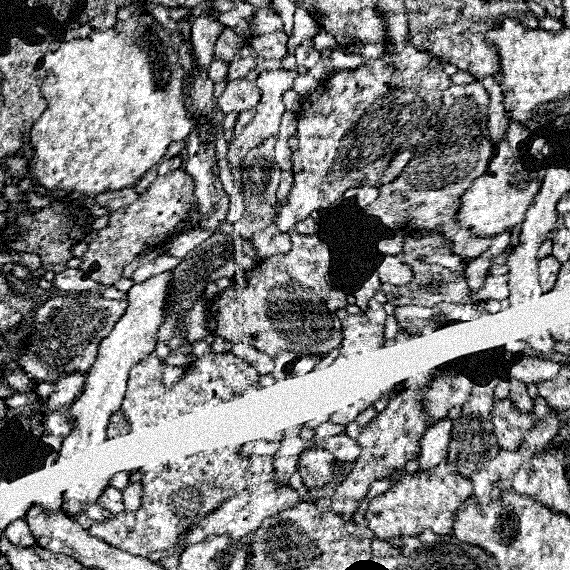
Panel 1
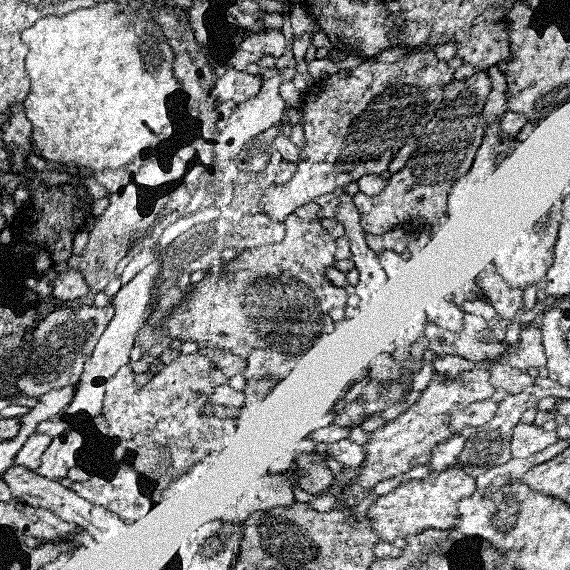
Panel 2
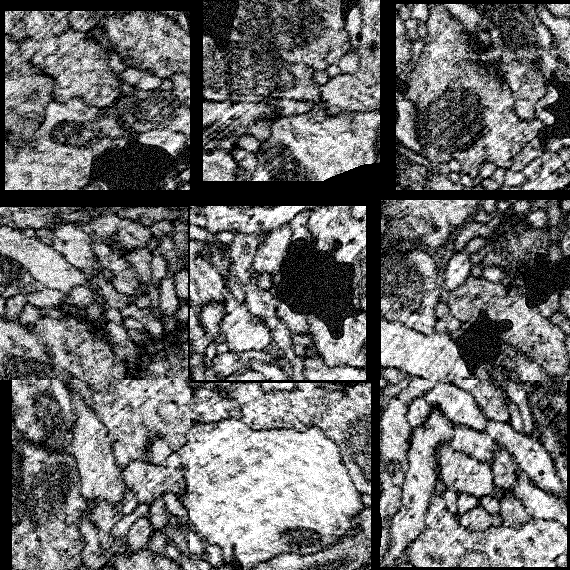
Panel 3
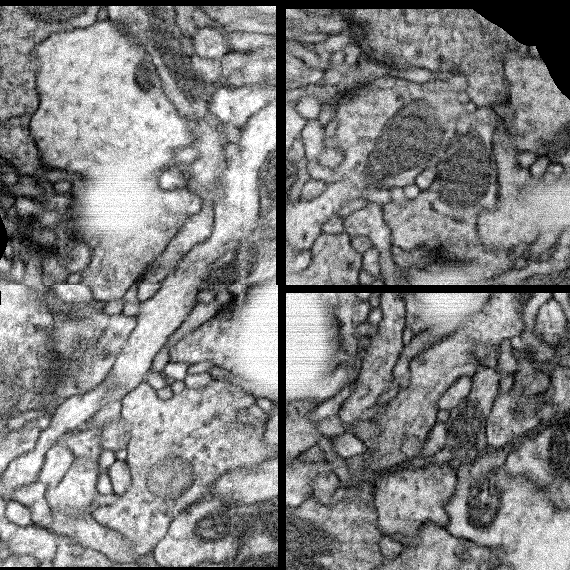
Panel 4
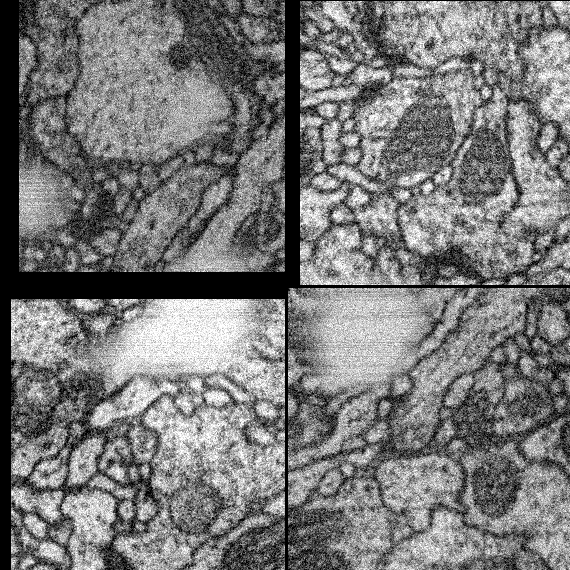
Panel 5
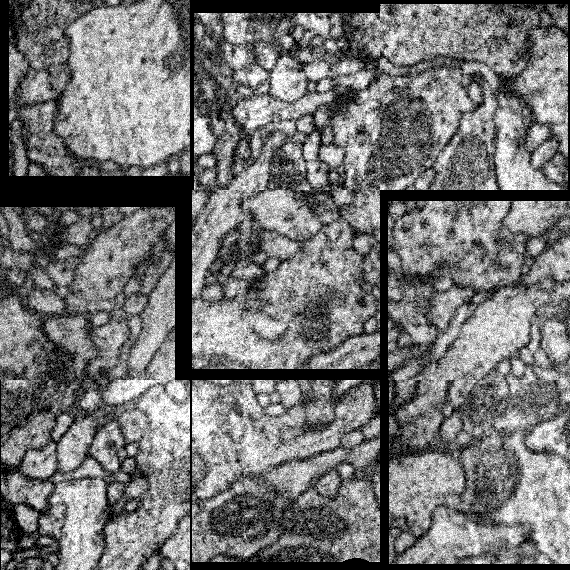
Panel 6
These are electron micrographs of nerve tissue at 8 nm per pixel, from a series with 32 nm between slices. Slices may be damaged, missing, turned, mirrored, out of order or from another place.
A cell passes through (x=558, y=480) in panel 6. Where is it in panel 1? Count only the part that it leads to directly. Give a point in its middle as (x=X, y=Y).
(x=544, y=552)

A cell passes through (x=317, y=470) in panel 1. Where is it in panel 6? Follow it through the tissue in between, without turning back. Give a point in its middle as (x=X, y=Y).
(x=328, y=486)

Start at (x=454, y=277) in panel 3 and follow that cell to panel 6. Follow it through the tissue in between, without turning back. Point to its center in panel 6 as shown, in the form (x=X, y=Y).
(x=44, y=303)

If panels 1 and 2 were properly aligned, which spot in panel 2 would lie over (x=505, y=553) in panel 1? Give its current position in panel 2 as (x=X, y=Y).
(x=503, y=542)

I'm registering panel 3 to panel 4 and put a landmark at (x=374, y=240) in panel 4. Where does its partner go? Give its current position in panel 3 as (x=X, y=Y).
(x=535, y=182)

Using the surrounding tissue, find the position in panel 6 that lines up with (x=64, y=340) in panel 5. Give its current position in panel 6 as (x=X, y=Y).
(x=27, y=344)

